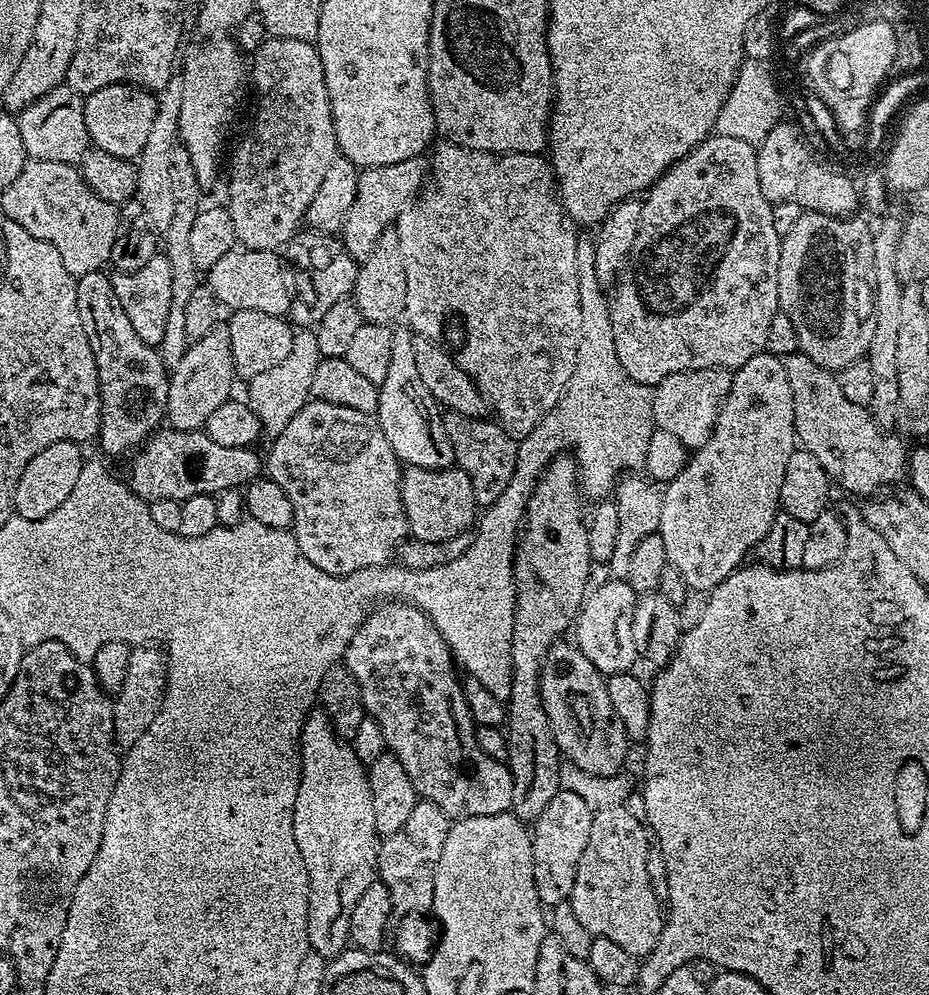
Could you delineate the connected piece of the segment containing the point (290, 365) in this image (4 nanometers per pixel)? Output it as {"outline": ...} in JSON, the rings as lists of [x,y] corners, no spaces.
{"outline":[[[299,329],[294,334],[294,346],[291,348],[290,356],[273,369],[249,379],[250,386],[246,398],[250,407],[259,416],[266,436],[275,438],[278,434],[282,434],[286,423],[308,403],[312,394],[310,390],[315,378],[317,381],[321,362],[322,353],[316,332],[313,329],[302,331]]]}

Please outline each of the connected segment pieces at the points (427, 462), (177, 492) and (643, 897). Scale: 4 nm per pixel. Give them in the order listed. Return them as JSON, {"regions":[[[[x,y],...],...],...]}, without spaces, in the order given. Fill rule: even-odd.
{"regions":[[[[401,326],[400,329],[397,327],[393,331],[390,348],[390,371],[387,372],[386,378],[378,386],[374,416],[379,423],[382,434],[386,434],[386,442],[390,442],[397,460],[413,468],[425,468],[437,472],[439,468],[453,467],[456,455],[444,429],[441,413],[435,412],[437,409],[434,407],[432,396],[426,390],[426,385],[422,383],[422,378],[418,374],[418,361],[414,356],[416,341],[417,337],[407,326]]],[[[171,426],[165,429],[165,432],[153,432],[143,447],[131,457],[132,465],[126,475],[126,483],[132,493],[146,502],[158,498],[183,502],[192,496],[221,494],[227,488],[247,486],[261,475],[261,453],[259,456],[251,447],[218,446],[204,430],[177,432]]],[[[628,806],[610,807],[601,812],[595,813],[592,821],[592,829],[590,830],[590,842],[586,846],[586,850],[582,854],[582,858],[578,864],[578,874],[574,878],[574,890],[570,897],[570,903],[574,910],[574,916],[578,918],[578,922],[582,922],[582,926],[586,926],[586,930],[590,930],[590,934],[595,938],[610,938],[610,942],[618,942],[618,946],[622,946],[622,950],[626,950],[630,954],[634,954],[638,958],[645,958],[651,954],[651,951],[660,943],[660,936],[664,933],[666,923],[666,912],[662,907],[662,900],[656,897],[656,888],[652,885],[652,872],[648,869],[648,836],[650,840],[650,832],[646,827],[645,821],[639,815],[635,816]]]]}

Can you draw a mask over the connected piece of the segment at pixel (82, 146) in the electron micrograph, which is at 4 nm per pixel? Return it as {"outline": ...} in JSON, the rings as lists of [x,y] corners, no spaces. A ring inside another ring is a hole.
{"outline":[[[63,83],[38,98],[29,108],[22,109],[16,125],[18,134],[22,134],[25,157],[28,160],[79,165],[90,151],[84,101],[85,97],[69,88],[67,83]]]}

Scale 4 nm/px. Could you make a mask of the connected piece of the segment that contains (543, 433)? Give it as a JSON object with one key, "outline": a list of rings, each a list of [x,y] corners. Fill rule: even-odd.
{"outline":[[[581,239],[578,243],[578,302],[582,302],[582,342],[578,346],[578,362],[574,366],[574,374],[570,378],[568,383],[568,389],[564,391],[563,396],[560,397],[560,401],[550,409],[538,421],[534,426],[534,430],[529,436],[523,437],[519,441],[516,450],[516,469],[514,470],[514,478],[510,478],[510,486],[506,486],[506,490],[502,490],[502,494],[490,505],[487,505],[483,509],[482,515],[478,520],[478,527],[474,532],[474,539],[470,550],[466,550],[467,556],[514,556],[518,548],[518,533],[521,531],[522,525],[524,523],[524,514],[528,510],[528,499],[532,496],[532,491],[536,489],[536,482],[540,479],[545,468],[556,459],[557,456],[561,455],[565,450],[572,450],[568,448],[576,448],[574,451],[575,459],[578,461],[578,467],[582,473],[582,488],[589,497],[592,496],[604,496],[613,491],[616,488],[618,481],[622,476],[625,475],[629,470],[636,470],[645,463],[645,456],[648,453],[648,443],[652,438],[654,431],[654,396],[651,391],[645,385],[634,382],[626,373],[622,370],[622,366],[618,362],[618,354],[616,353],[616,347],[612,341],[612,333],[609,331],[610,325],[608,319],[610,318],[610,296],[606,291],[604,284],[598,274],[595,273],[595,254],[596,254],[596,244],[591,240]]]}

